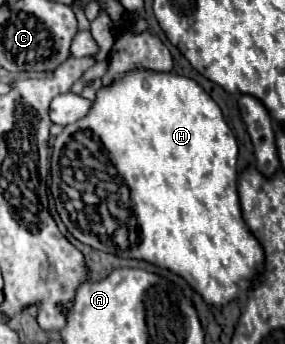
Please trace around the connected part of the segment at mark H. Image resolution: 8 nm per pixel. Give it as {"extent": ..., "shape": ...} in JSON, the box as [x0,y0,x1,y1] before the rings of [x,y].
{"extent":[51,68,263,306],"shape":[[[133,68],[125,72],[119,80],[113,80],[109,86],[101,86],[95,94],[95,100],[87,116],[83,116],[73,124],[67,124],[53,142],[51,196],[55,200],[55,210],[59,218],[63,220],[65,228],[73,238],[101,252],[109,252],[121,258],[147,260],[151,264],[167,268],[183,276],[205,298],[205,302],[213,306],[223,306],[241,292],[247,292],[255,274],[263,268],[263,250],[241,218],[241,206],[237,196],[237,140],[231,128],[227,126],[217,102],[195,80],[187,76],[171,72],[155,72],[147,68]]]}

